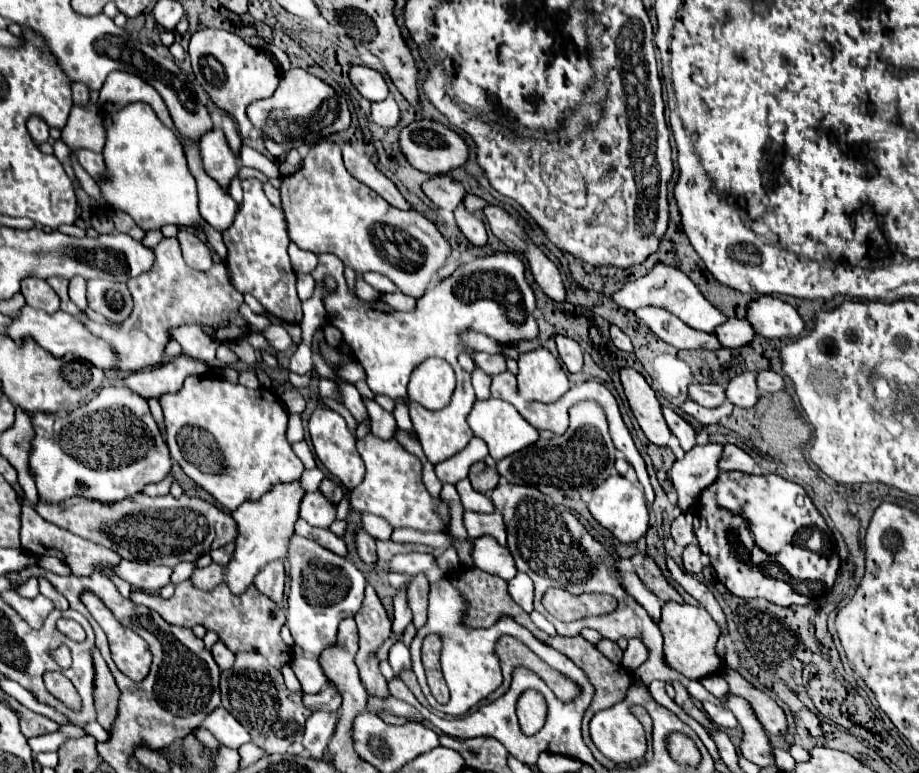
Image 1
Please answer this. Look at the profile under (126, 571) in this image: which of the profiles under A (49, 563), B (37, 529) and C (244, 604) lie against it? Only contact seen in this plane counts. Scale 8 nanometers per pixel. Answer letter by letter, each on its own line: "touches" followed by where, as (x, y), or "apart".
A: apart
B: touches (106, 562)
C: touches (146, 590)

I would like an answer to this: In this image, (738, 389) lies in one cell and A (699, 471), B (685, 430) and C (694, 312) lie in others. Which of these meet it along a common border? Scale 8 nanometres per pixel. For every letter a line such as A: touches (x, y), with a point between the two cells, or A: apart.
A: apart
B: apart
C: apart

